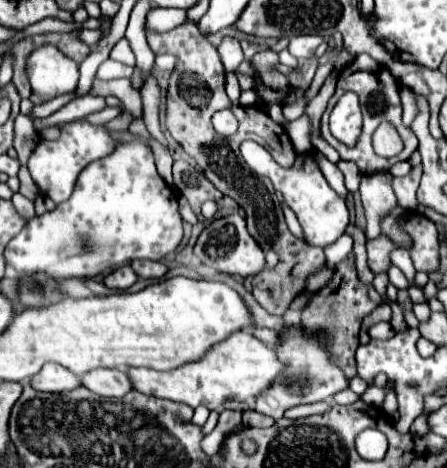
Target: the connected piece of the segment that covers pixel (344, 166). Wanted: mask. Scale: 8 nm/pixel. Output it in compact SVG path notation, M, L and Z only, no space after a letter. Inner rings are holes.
M339 161L337 167L339 167L341 173L345 175L345 185L347 185L347 189L349 189L351 193L355 193L355 191L359 189L359 181L361 181L361 171L359 171L359 167L357 167L355 163L351 163L351 161Z

